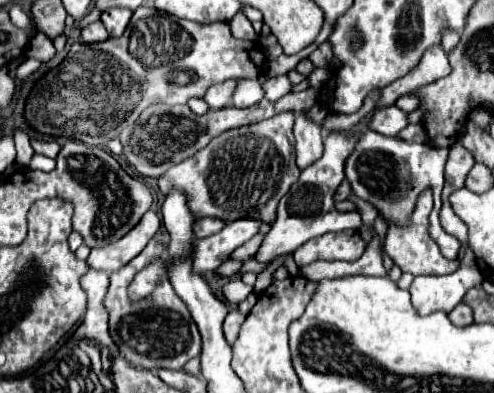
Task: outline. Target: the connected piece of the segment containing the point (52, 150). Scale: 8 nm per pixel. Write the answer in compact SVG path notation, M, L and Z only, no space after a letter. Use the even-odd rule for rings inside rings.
M32 140L32 148L36 150L36 154L44 154L50 158L56 158L60 152L58 142L42 142L42 140Z

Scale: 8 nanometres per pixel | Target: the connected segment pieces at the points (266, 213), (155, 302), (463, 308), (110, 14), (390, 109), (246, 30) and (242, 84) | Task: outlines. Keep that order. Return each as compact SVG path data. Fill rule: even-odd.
M280 112L268 120L222 132L198 154L162 174L158 178L158 188L164 196L172 190L182 192L196 218L210 216L224 222L252 218L272 224L276 216L276 200L290 190L300 172L294 160L292 126L294 112Z
M150 240L148 246L134 258L130 260L124 268L116 270L110 274L110 288L104 298L104 308L108 310L108 326L110 326L110 336L114 344L118 346L120 354L146 370L158 370L158 368L168 368L168 370L180 370L190 358L200 354L200 332L186 308L186 304L178 298L174 288L170 286L168 280L162 280L156 292L150 298L144 298L142 302L130 302L126 294L126 286L132 282L134 274L142 270L144 266L150 264L150 260L158 254L162 254L164 248L160 246L158 240Z
M460 302L460 304L448 314L448 318L450 318L450 322L452 322L454 326L468 326L468 324L474 322L474 320L472 320L472 310L470 310L470 306L466 306L464 302Z
M110 8L110 10L104 10L100 16L110 36L122 36L130 18L132 18L132 10L128 8Z
M384 106L380 110L374 110L368 124L370 130L376 130L384 136L396 136L408 122L406 122L406 112L402 112L396 106Z
M240 10L240 12L236 14L236 18L230 22L230 28L232 28L232 34L234 34L236 38L240 38L240 40L256 40L256 38L258 38L258 34L254 32L250 20L246 18L246 14L244 14L242 10Z
M240 78L234 94L232 94L232 104L242 108L242 106L252 106L254 102L260 102L264 98L262 94L262 86L258 80L248 80L248 78Z

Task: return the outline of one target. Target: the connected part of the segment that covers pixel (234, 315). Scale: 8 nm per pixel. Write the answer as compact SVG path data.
M236 308L230 310L230 314L226 316L226 320L224 320L224 336L226 336L228 344L234 344L234 342L236 342L244 318L246 318L246 316L244 316L240 310L236 310Z

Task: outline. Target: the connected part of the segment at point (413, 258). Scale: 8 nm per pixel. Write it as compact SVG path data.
M426 188L416 202L416 208L410 216L408 226L396 226L390 224L388 232L386 232L386 242L384 242L384 250L386 254L394 260L396 266L400 266L402 272L410 272L414 276L420 274L452 274L454 270L460 268L460 260L448 260L442 256L440 248L436 246L436 242L428 236L428 214L432 210L432 190Z

